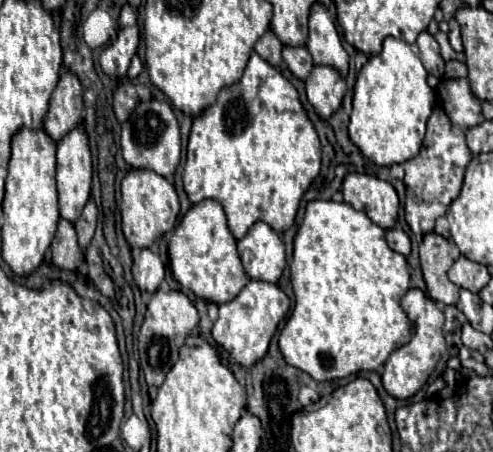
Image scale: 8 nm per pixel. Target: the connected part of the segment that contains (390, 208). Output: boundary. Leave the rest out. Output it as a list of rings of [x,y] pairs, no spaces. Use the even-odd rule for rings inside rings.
[[[349,173],[343,181],[343,197],[351,207],[367,213],[367,217],[381,229],[391,229],[397,221],[399,197],[391,183],[373,175]]]

